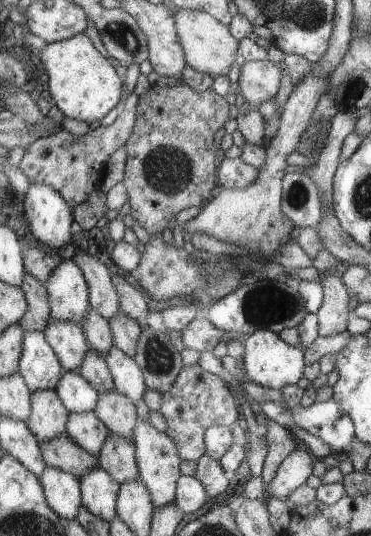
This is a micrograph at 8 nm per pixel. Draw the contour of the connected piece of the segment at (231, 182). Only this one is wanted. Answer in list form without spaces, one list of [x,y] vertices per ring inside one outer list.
[[[223,157],[217,179],[222,187],[231,190],[243,190],[257,182],[259,171],[251,165],[244,163],[240,158],[227,159]]]

